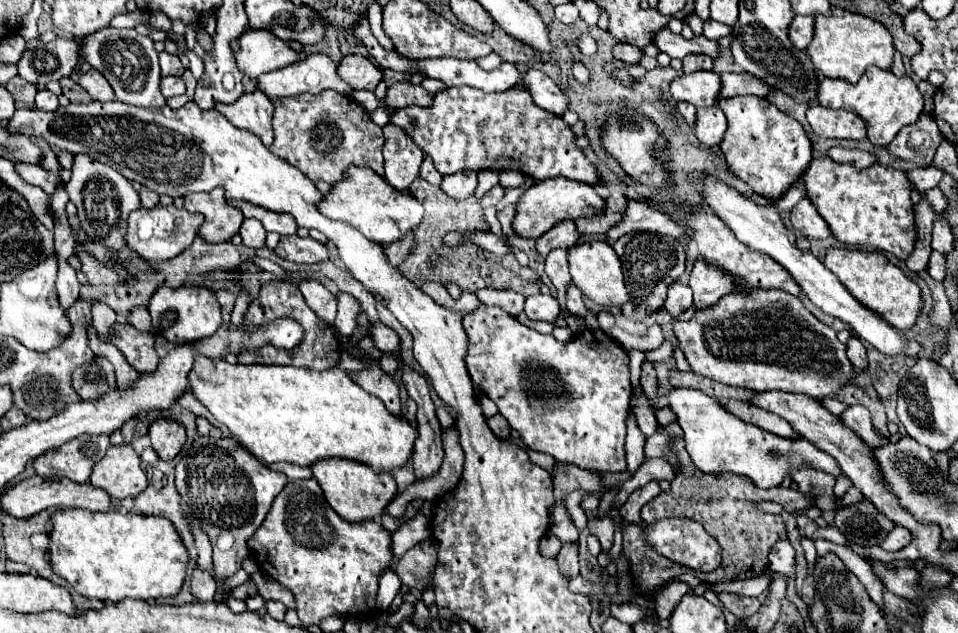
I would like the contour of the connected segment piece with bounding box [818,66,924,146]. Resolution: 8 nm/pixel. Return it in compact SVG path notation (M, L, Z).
M870 66L856 84L850 84L842 78L820 78L818 102L824 108L848 110L864 118L868 126L868 140L874 146L888 146L900 132L900 128L916 122L924 106L922 94L918 92L918 86L910 76L898 78L890 70L882 70L878 66Z

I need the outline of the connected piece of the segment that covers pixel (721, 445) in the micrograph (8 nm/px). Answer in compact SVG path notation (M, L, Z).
M676 388L668 394L672 410L678 414L678 424L684 430L686 450L690 452L692 462L702 472L732 472L738 476L748 476L760 488L778 486L788 476L788 466L796 466L796 462L810 462L820 470L832 472L834 476L840 474L838 464L808 440L786 440L772 432L760 430L754 424L742 422L738 416L730 414L716 398L694 390L694 388Z

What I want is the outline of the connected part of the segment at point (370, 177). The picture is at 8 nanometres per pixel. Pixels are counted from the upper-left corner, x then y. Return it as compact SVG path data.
M350 166L344 182L334 184L334 192L328 194L320 204L320 212L332 220L344 220L356 226L366 238L388 246L404 240L408 232L422 222L424 208L420 202L416 202L416 198L412 198L412 194L398 192L374 170Z

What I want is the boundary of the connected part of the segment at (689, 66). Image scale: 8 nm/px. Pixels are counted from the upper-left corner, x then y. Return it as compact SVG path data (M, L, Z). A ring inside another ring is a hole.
M688 56L682 62L684 62L684 74L692 74L698 70L712 70L714 64L710 58L700 58L700 56Z

